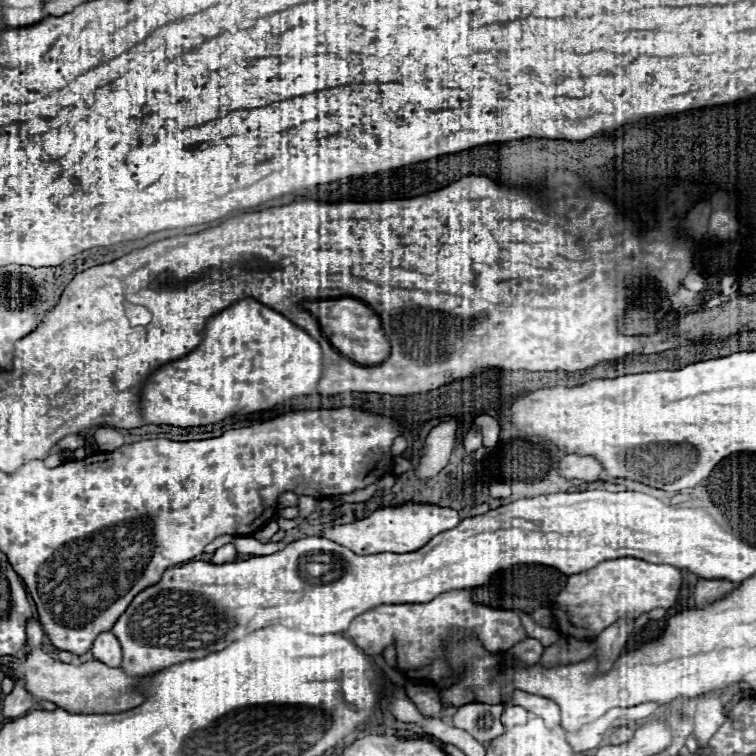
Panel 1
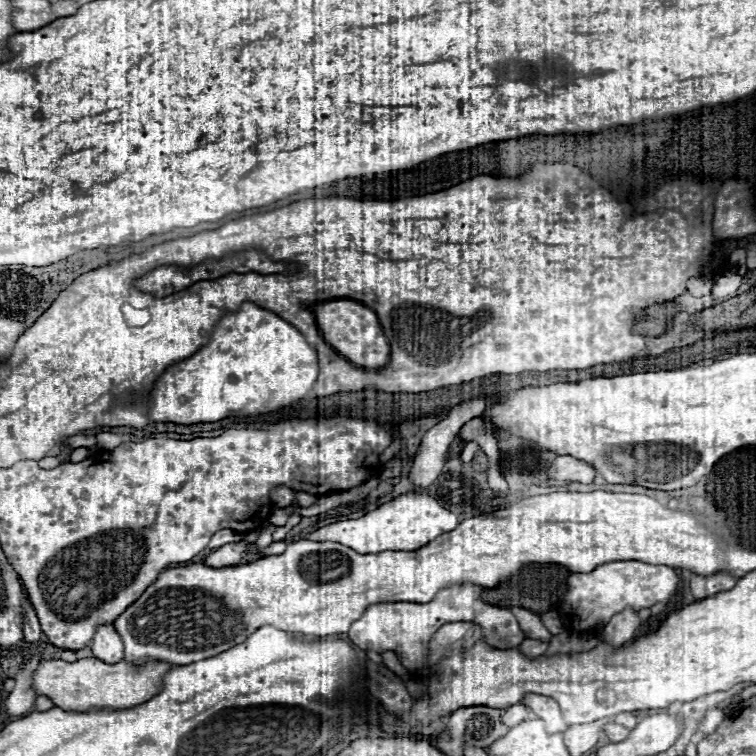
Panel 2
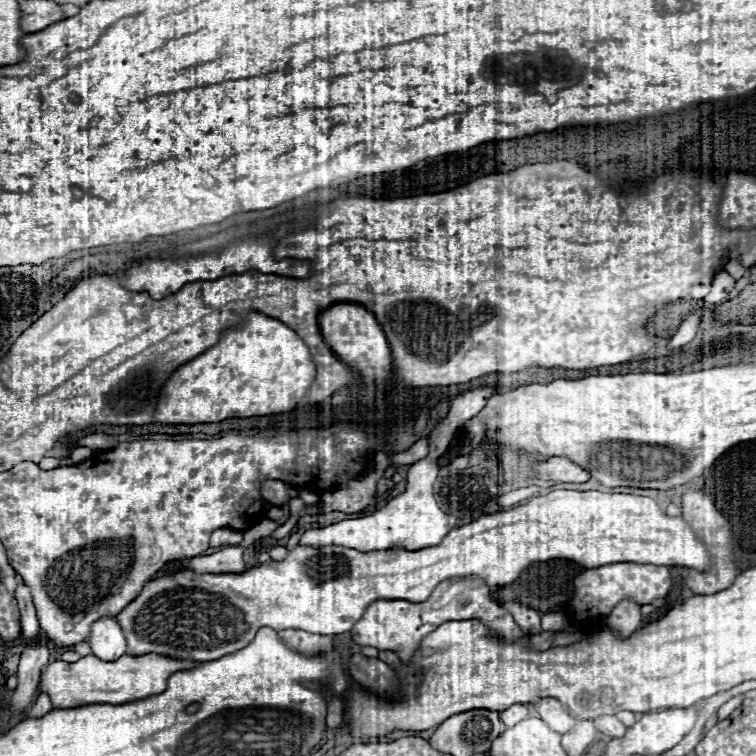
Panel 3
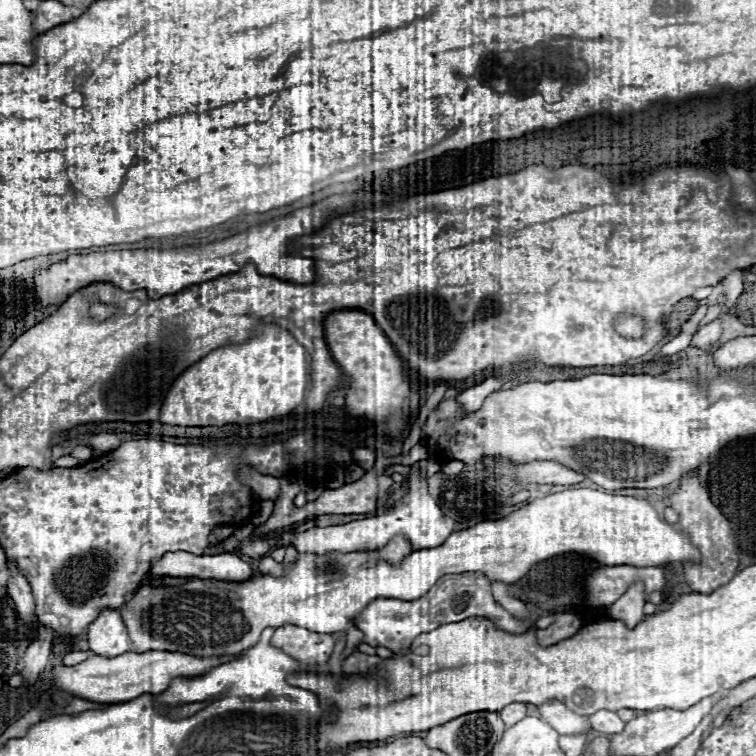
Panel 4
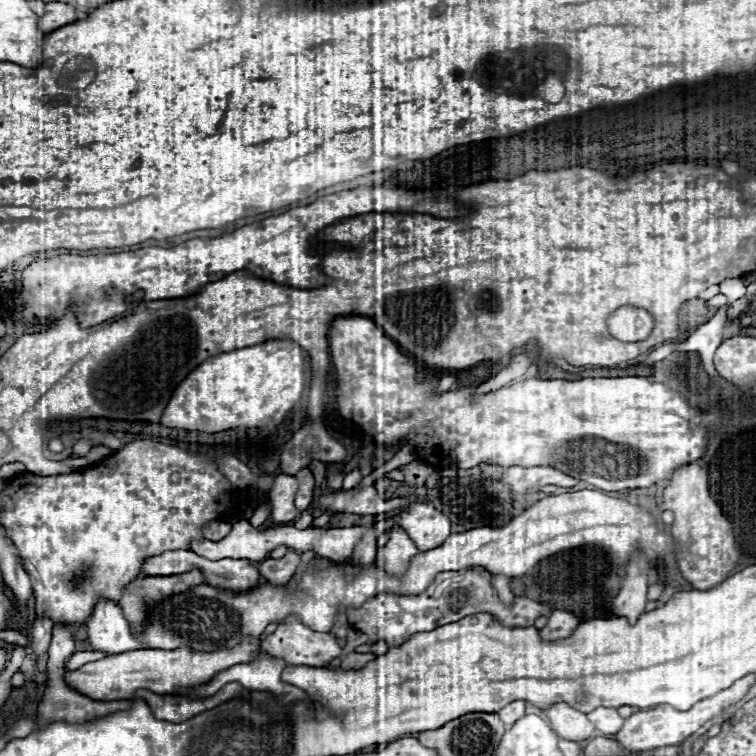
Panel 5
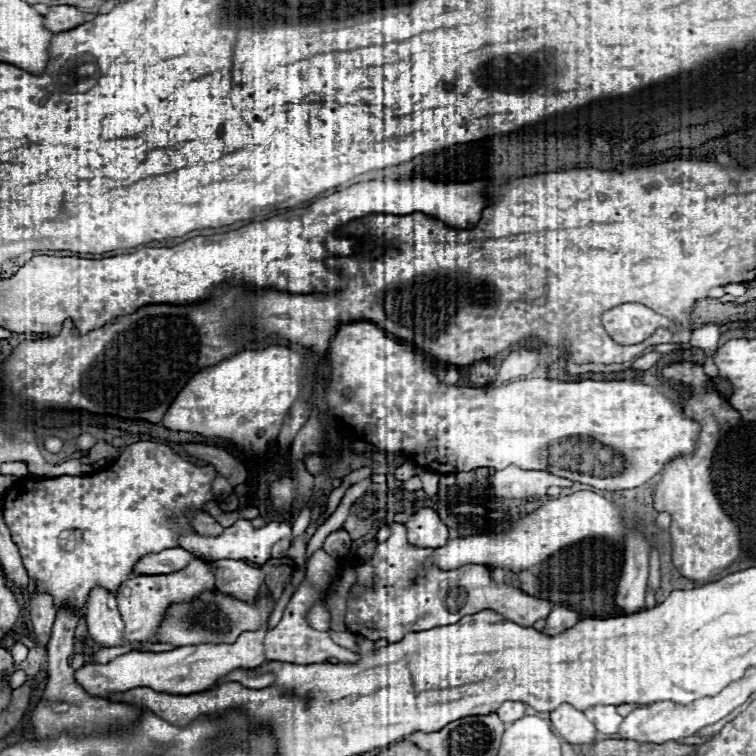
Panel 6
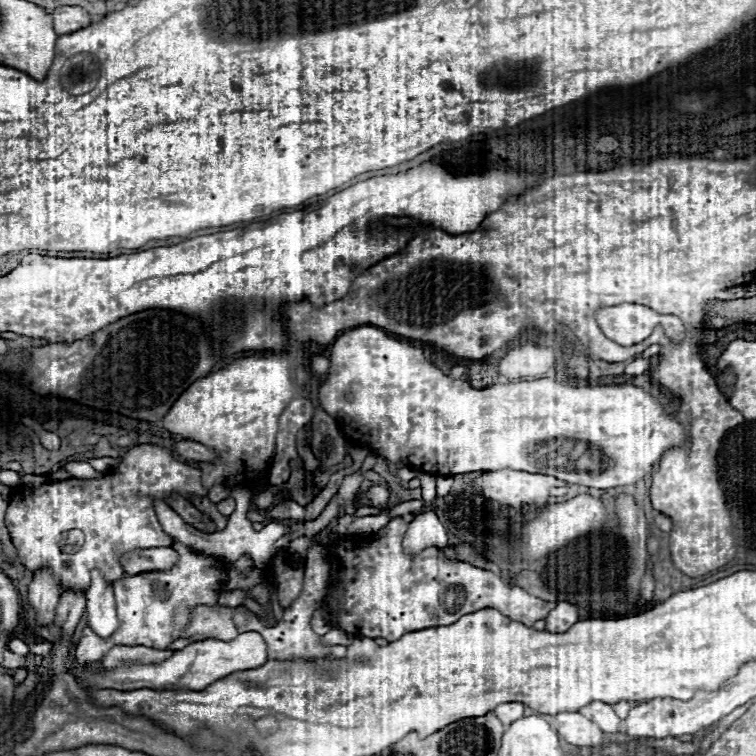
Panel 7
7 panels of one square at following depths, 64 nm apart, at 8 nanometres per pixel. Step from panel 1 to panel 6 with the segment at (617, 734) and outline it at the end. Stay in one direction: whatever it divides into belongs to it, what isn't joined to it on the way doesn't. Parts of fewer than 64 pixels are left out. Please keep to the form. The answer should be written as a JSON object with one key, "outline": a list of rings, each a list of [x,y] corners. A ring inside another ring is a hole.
{"outline":[[[592,706],[584,714],[596,724],[598,732],[602,734],[616,734],[622,724],[622,716],[616,712],[616,706]]]}

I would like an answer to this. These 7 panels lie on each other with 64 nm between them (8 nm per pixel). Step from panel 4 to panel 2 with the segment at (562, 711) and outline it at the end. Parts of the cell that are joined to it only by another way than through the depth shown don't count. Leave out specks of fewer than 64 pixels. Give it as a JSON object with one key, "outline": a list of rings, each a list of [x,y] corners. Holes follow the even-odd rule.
{"outline":[[[530,694],[530,696],[526,696],[522,700],[522,704],[530,706],[534,710],[534,714],[538,714],[542,720],[546,720],[546,728],[550,732],[564,732],[568,728],[566,722],[564,722],[564,718],[562,718],[558,702],[554,702],[552,698]]]}

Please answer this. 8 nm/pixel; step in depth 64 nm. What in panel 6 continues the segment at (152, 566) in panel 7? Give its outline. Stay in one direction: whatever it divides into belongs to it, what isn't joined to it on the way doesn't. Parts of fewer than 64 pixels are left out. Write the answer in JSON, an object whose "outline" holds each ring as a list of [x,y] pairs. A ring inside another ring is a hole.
{"outline":[[[166,548],[162,552],[142,556],[134,564],[132,574],[134,576],[140,576],[140,574],[170,574],[174,570],[182,570],[192,558],[194,558],[194,554],[184,550],[184,548]]]}

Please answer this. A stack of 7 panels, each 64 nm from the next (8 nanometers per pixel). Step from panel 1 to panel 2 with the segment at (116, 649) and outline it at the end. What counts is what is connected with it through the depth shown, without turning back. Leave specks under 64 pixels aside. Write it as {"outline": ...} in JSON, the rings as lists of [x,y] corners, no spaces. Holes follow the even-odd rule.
{"outline":[[[104,624],[104,626],[96,628],[90,648],[94,652],[94,658],[98,658],[106,664],[114,664],[124,656],[124,642],[112,624]]]}

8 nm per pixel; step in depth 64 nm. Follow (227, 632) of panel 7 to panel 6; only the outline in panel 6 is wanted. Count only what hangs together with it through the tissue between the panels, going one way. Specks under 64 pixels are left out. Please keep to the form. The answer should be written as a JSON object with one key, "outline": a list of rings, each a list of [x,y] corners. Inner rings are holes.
{"outline":[[[206,592],[198,600],[188,604],[174,604],[168,608],[168,614],[160,626],[158,638],[162,644],[218,644],[218,642],[236,642],[240,632],[246,630],[260,630],[266,626],[266,620],[272,612],[272,598],[264,596],[254,604],[246,604],[240,600],[232,600],[222,592]]]}

